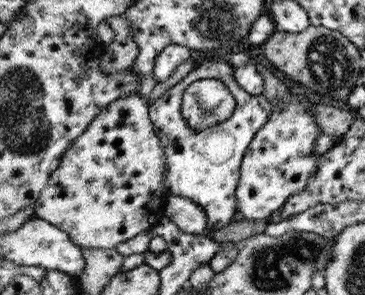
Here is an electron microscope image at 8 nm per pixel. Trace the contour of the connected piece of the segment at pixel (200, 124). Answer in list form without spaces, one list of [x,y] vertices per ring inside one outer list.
[[[198,80],[185,93],[186,123],[195,131],[226,121],[234,111],[235,99],[220,80]]]

